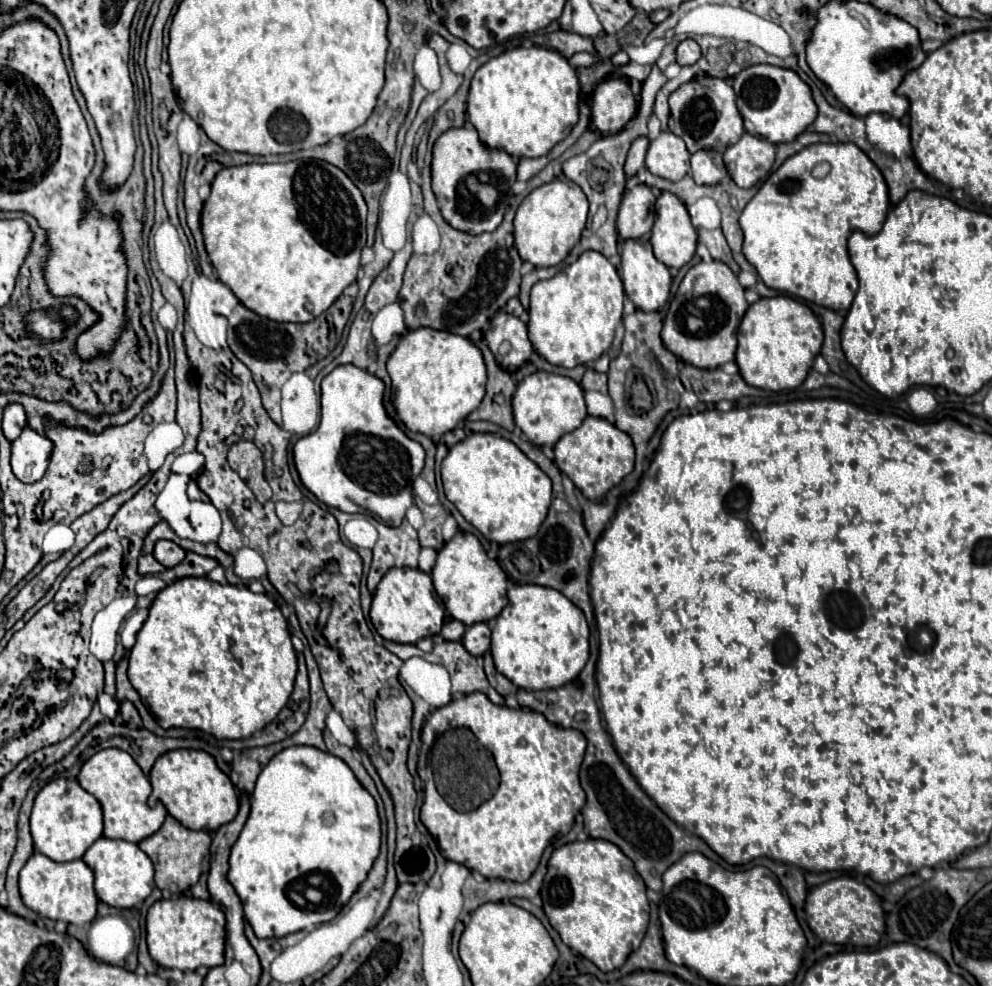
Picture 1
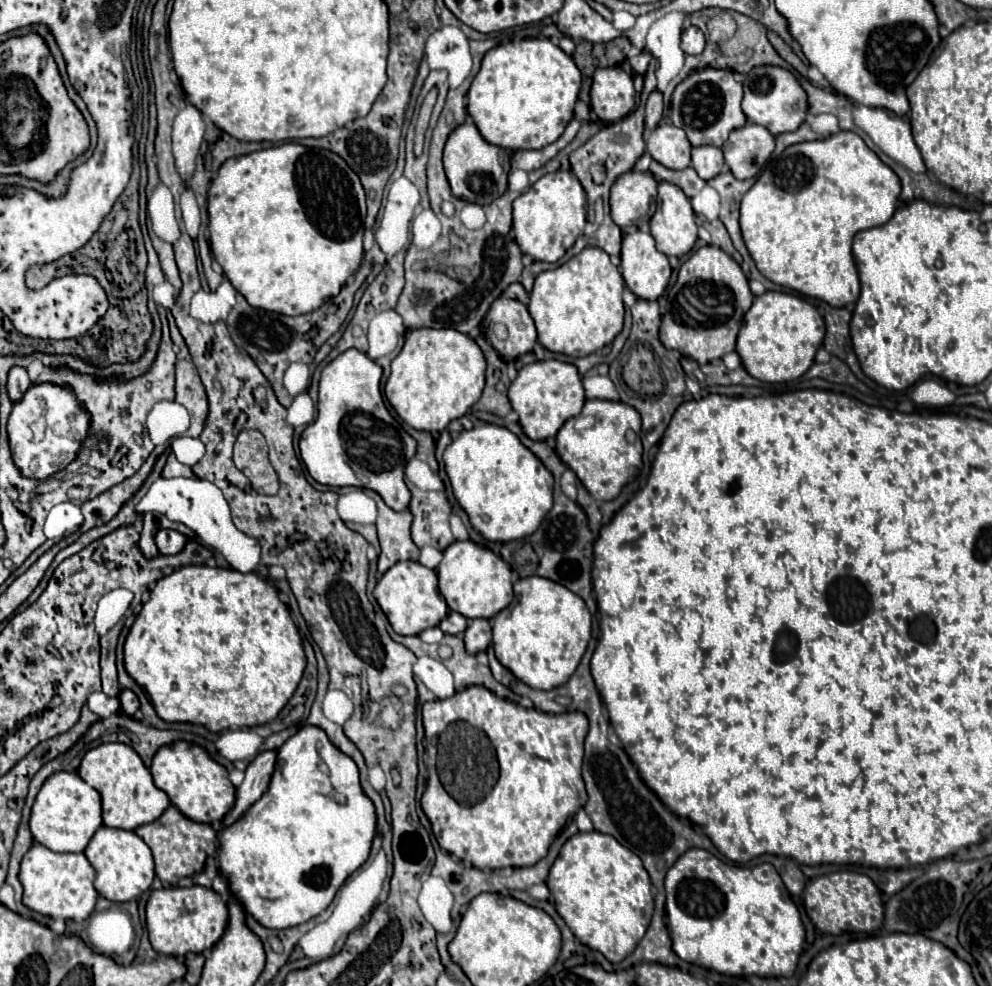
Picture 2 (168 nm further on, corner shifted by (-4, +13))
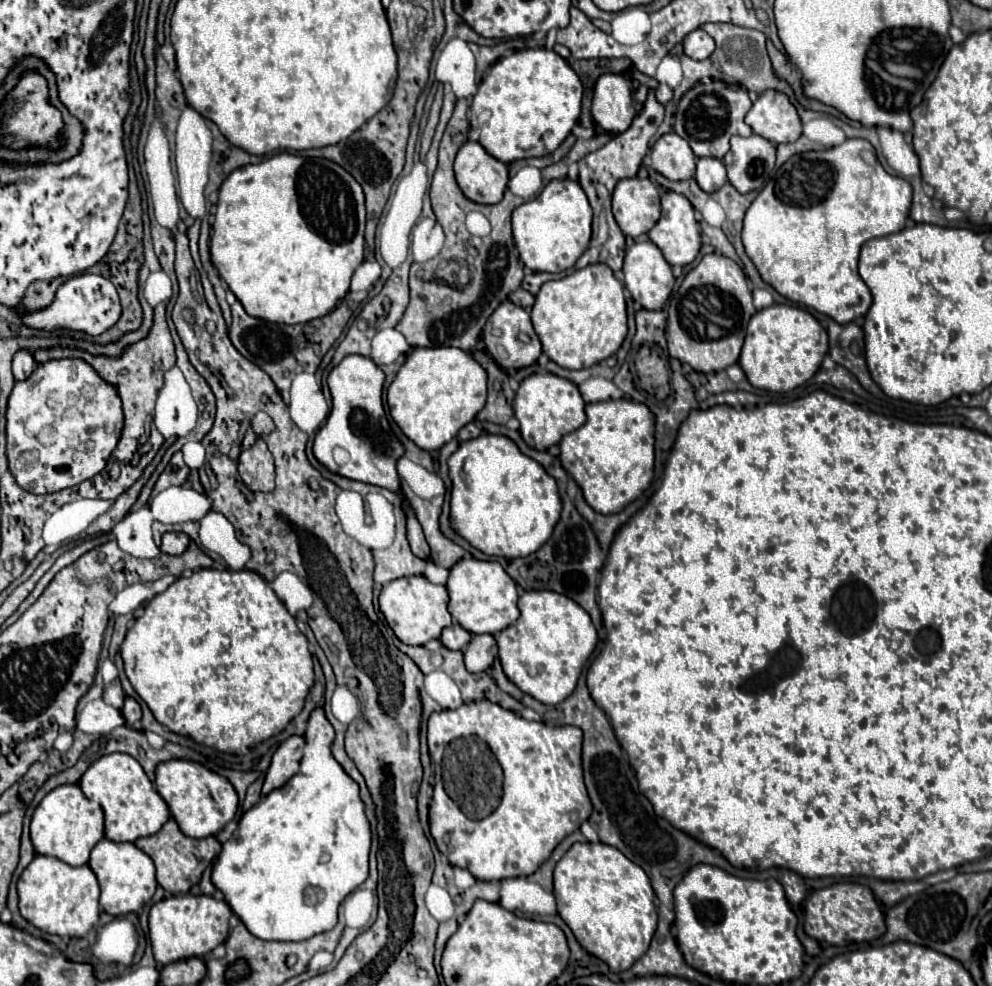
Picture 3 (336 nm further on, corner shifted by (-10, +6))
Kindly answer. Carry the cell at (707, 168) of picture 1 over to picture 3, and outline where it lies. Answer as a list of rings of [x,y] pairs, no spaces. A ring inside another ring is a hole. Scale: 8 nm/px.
[[[698,158],[694,178],[702,190],[714,192],[726,182],[726,168],[718,158]]]

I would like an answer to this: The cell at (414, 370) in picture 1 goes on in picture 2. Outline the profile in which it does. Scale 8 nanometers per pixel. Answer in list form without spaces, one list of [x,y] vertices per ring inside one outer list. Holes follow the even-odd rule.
[[[410,329],[406,331],[406,341],[398,357],[392,361],[392,373],[384,385],[384,395],[398,417],[418,431],[428,431],[438,435],[448,427],[452,419],[458,419],[470,411],[470,407],[480,399],[484,389],[486,359],[474,339],[456,329]]]

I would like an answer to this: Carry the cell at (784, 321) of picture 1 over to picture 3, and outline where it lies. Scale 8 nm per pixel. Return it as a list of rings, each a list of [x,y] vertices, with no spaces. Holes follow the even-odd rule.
[[[772,304],[750,318],[738,364],[752,386],[770,392],[790,392],[816,374],[826,352],[828,334],[810,312],[798,306]]]

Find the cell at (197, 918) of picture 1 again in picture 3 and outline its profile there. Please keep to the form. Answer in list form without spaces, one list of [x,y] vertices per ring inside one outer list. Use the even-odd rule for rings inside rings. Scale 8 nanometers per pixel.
[[[180,894],[156,902],[150,910],[150,942],[158,964],[170,964],[186,958],[200,958],[210,954],[216,946],[224,944],[228,936],[230,906],[212,896]]]

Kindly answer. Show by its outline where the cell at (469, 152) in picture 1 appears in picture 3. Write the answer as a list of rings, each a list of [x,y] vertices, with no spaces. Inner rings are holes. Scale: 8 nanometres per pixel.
[[[472,140],[458,150],[454,174],[464,196],[476,204],[498,204],[508,186],[508,166]]]

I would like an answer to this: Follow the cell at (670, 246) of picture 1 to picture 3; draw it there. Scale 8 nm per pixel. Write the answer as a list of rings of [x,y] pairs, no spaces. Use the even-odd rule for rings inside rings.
[[[666,192],[662,196],[662,216],[656,222],[656,226],[648,232],[650,240],[662,250],[664,258],[674,266],[686,266],[690,262],[694,262],[694,258],[700,252],[702,246],[702,238],[700,238],[700,226],[698,220],[694,218],[694,208],[690,204],[690,200],[678,192]]]

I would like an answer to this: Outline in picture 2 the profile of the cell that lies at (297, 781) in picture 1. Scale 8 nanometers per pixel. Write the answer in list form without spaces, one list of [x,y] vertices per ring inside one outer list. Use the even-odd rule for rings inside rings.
[[[304,725],[280,749],[268,791],[248,811],[218,835],[218,869],[232,895],[260,925],[286,929],[320,915],[334,899],[340,885],[370,853],[376,835],[376,811],[364,795],[356,763],[338,751],[320,727]]]

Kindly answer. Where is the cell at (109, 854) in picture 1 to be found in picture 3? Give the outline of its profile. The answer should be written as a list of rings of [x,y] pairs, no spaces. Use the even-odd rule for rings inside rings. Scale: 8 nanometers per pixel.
[[[102,838],[90,854],[90,868],[100,882],[100,906],[112,916],[124,916],[128,912],[138,912],[156,892],[156,868],[148,854],[144,854],[132,842],[112,842]]]

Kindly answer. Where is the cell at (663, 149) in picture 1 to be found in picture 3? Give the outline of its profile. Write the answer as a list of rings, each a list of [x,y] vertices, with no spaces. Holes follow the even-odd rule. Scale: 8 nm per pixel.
[[[668,132],[652,146],[652,168],[670,180],[688,180],[696,170],[696,154],[676,132]]]

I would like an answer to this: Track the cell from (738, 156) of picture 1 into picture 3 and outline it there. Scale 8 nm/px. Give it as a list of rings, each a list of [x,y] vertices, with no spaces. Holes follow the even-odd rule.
[[[752,134],[750,138],[734,136],[722,162],[728,170],[728,180],[732,186],[746,194],[768,182],[776,162],[776,146],[758,134]]]

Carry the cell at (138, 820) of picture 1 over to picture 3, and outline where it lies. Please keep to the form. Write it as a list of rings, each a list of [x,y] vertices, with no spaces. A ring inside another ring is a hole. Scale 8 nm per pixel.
[[[106,754],[96,760],[80,778],[82,792],[100,802],[106,818],[106,838],[114,842],[134,842],[142,836],[156,834],[170,818],[168,804],[164,798],[154,790],[154,784],[142,770],[140,762],[130,754]]]

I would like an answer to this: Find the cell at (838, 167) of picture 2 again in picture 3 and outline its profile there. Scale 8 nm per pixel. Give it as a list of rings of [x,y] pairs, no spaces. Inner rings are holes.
[[[850,138],[840,146],[796,154],[784,162],[746,210],[742,242],[762,280],[778,294],[828,314],[836,322],[852,322],[854,318],[864,316],[872,302],[868,286],[858,274],[860,246],[870,238],[888,236],[902,230],[910,202],[910,182],[900,176],[890,176],[878,162],[876,150],[868,140]]]

